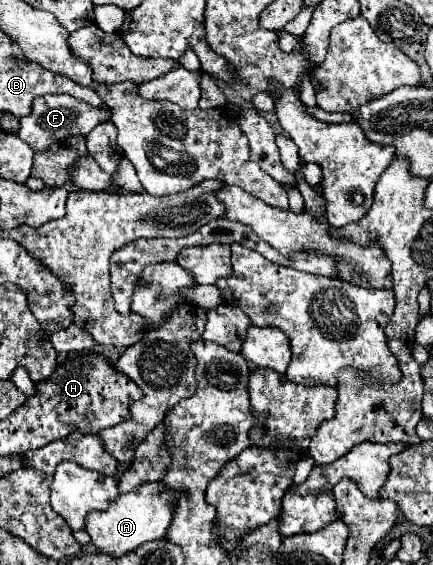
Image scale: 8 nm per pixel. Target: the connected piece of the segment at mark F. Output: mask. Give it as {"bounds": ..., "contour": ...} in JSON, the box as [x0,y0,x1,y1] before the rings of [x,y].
{"bounds":[18,94,110,152],"contour":[[[56,94],[56,96],[38,96],[32,104],[32,114],[24,116],[20,120],[20,132],[18,136],[34,150],[34,152],[44,152],[52,144],[60,144],[68,138],[74,136],[86,136],[96,124],[110,120],[108,108],[92,108],[88,104],[82,104],[80,100],[74,100],[68,94]]]}

